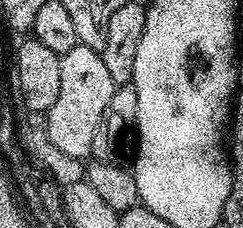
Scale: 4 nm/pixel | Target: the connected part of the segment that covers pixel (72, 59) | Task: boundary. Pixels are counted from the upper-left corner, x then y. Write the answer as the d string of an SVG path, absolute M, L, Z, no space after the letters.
M87 45L72 47L72 51L60 56L60 95L56 103L45 113L45 129L48 139L67 155L86 159L93 154L92 139L96 139L100 123L104 119L104 107L115 91L112 75L104 67L101 52Z

